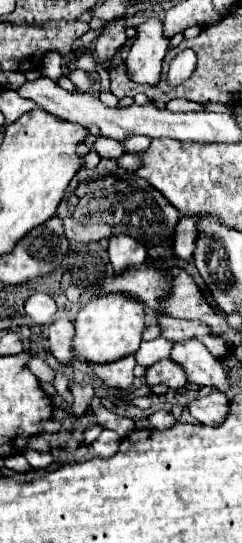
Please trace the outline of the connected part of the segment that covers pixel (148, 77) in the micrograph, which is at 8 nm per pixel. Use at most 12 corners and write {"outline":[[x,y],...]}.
{"outline":[[162,19],[138,27],[126,67],[134,83],[158,85],[170,39]]}

